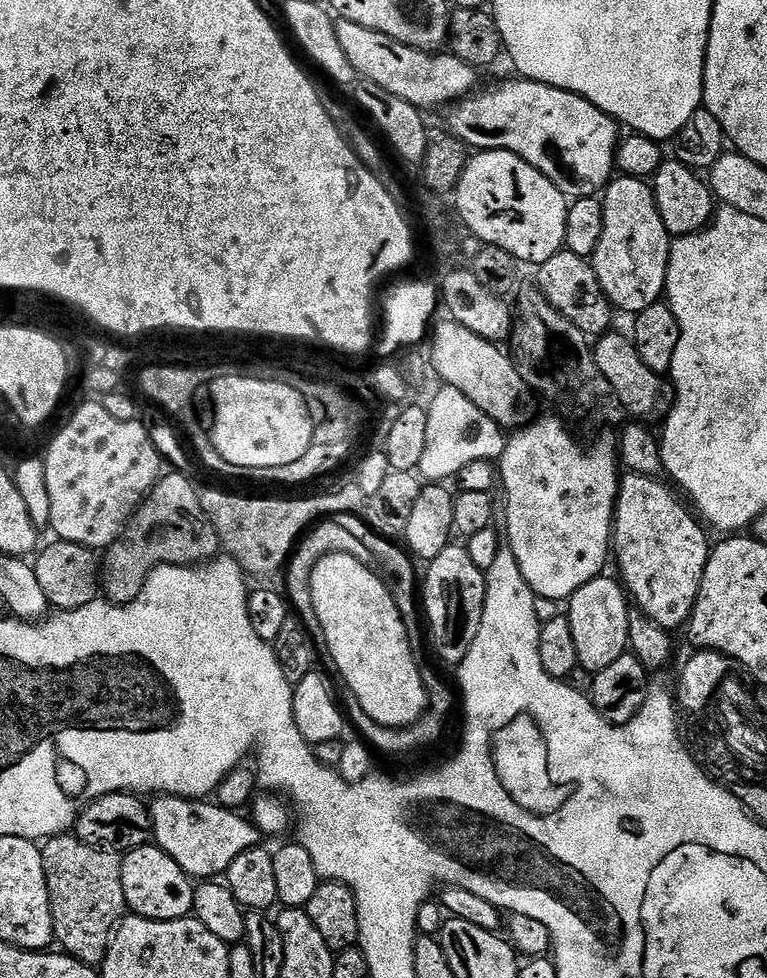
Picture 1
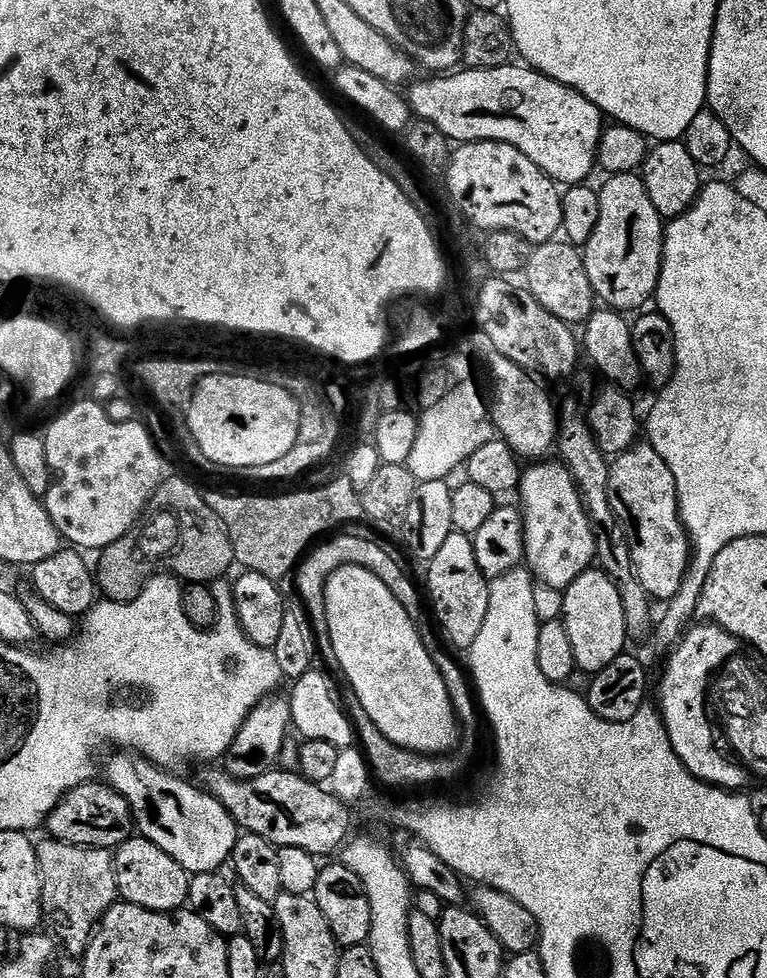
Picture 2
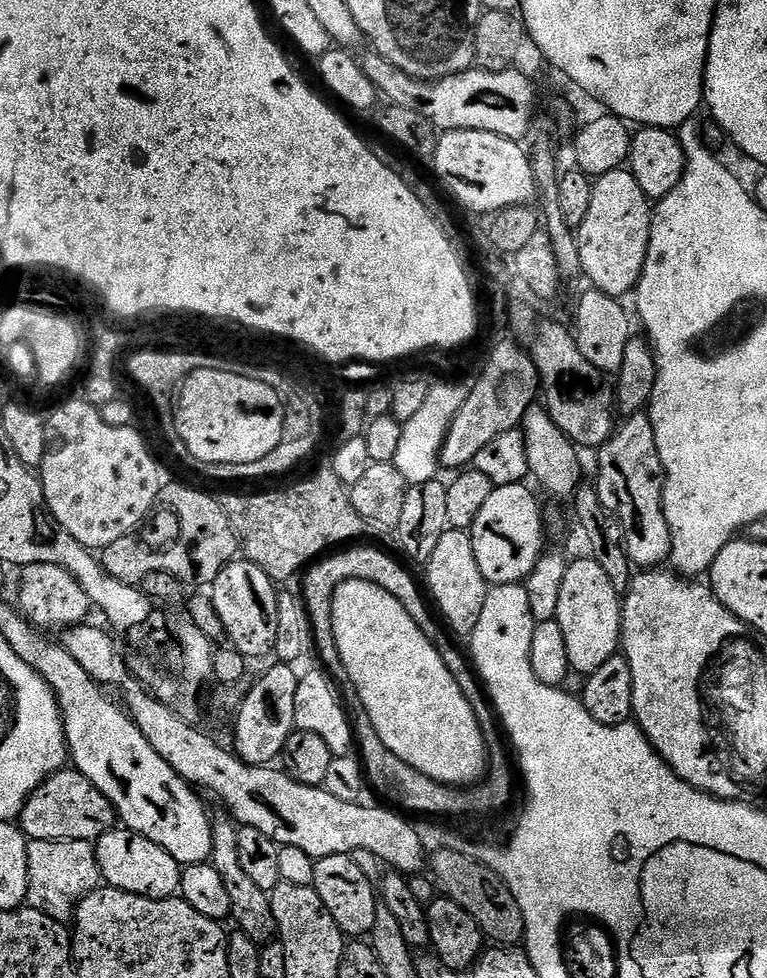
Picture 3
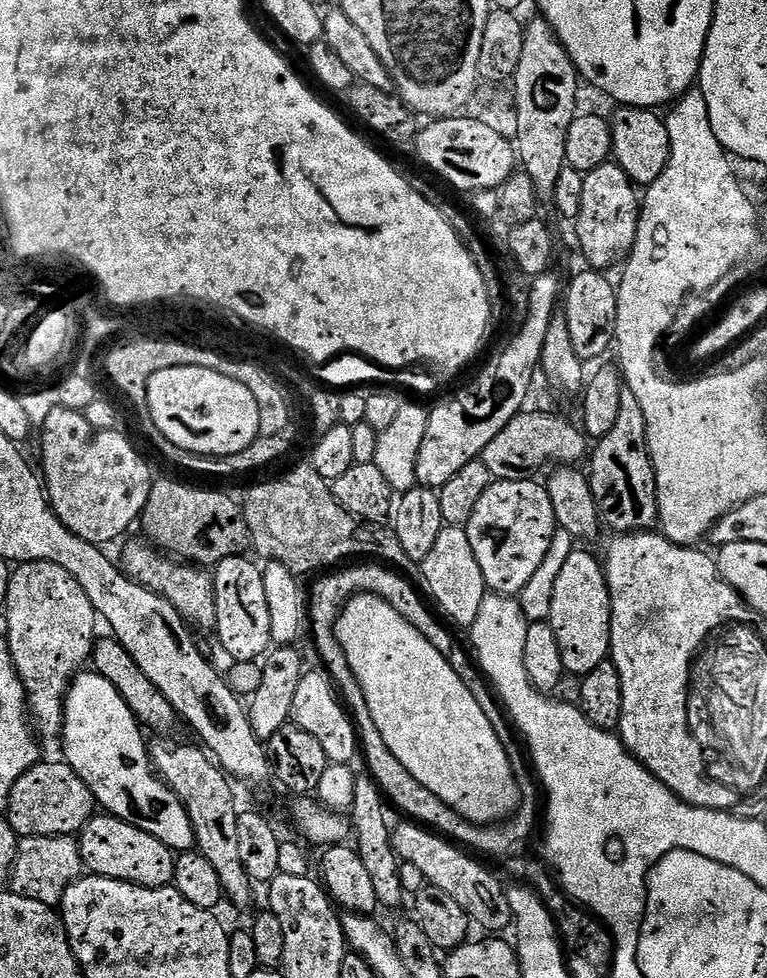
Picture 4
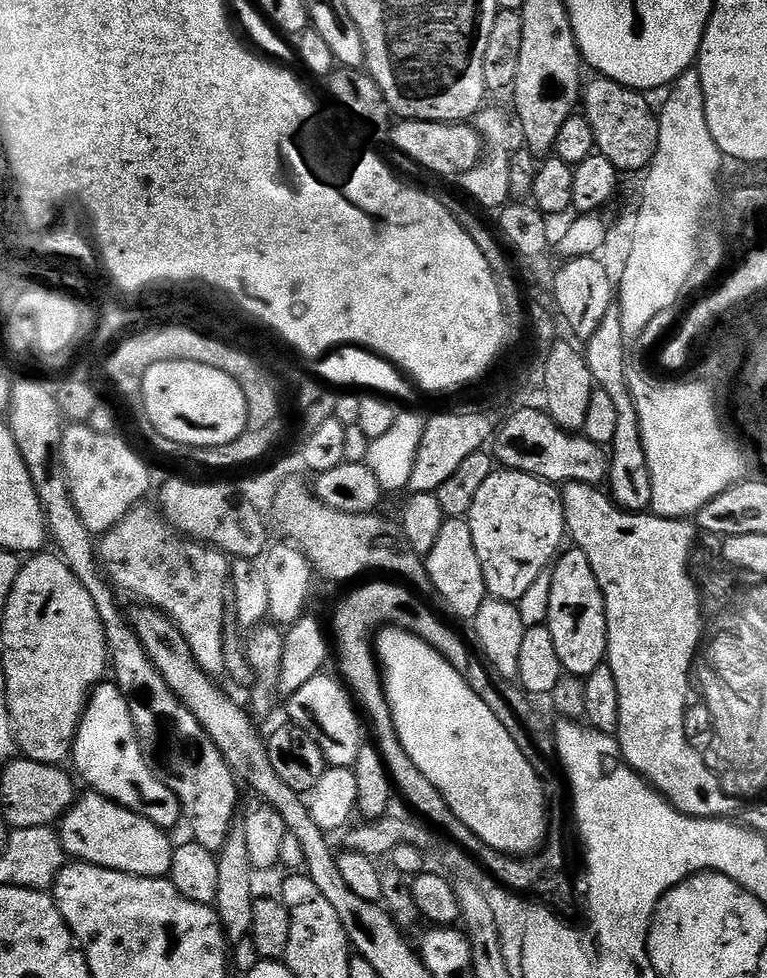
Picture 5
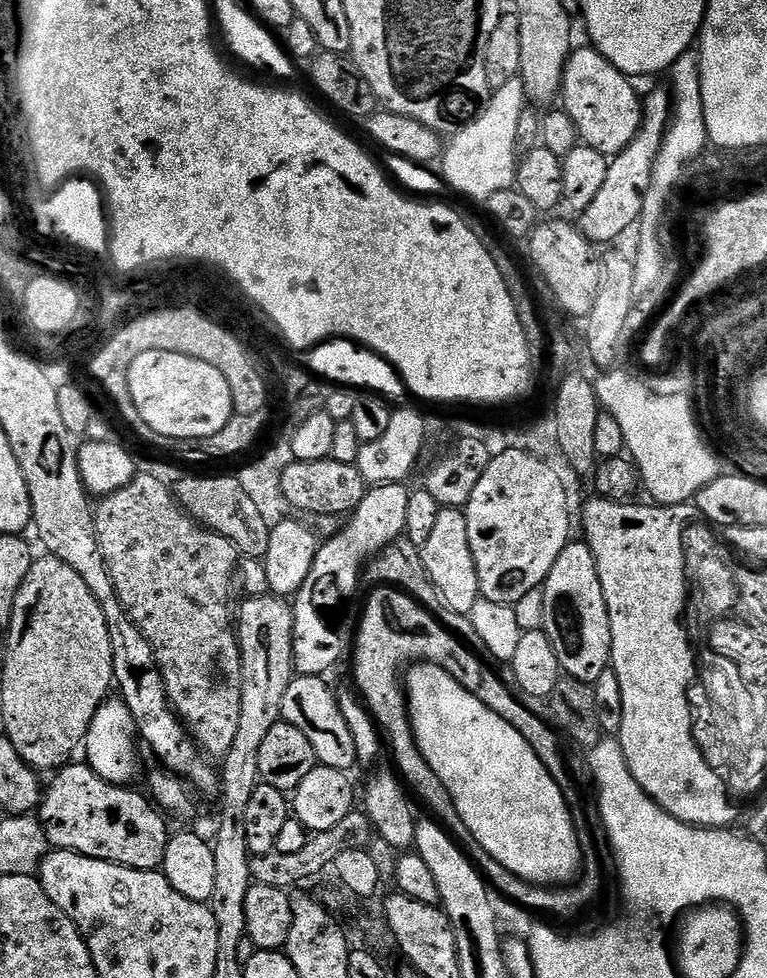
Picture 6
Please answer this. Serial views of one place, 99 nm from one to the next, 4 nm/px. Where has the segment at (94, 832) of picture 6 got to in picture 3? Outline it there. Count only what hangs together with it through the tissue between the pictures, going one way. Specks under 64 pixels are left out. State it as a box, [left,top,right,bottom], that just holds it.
[94,826,182,900]

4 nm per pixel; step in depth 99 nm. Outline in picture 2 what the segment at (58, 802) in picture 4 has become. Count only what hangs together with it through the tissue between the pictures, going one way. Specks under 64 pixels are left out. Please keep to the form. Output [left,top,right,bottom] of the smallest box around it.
[46,780,135,849]

